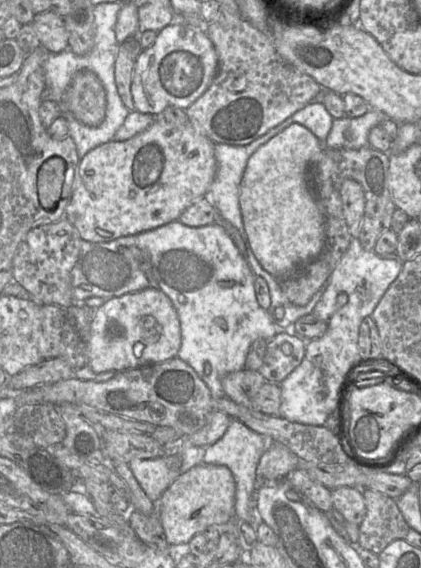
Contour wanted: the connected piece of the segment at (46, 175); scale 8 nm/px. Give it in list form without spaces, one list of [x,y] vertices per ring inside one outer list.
[[[51,157],[40,166],[37,174],[37,194],[44,209],[51,209],[61,199],[65,169],[65,162],[59,157]]]

